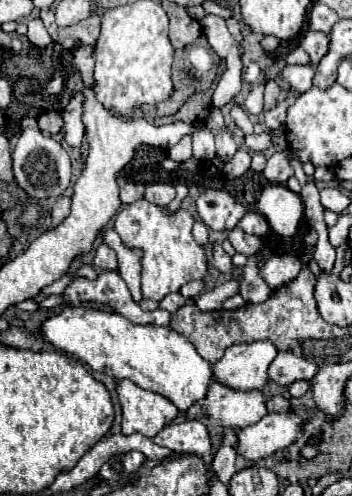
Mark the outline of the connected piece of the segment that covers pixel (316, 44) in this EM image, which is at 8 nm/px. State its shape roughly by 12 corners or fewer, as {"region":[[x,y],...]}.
{"region":[[307,32],[301,40],[311,58],[311,66],[329,50],[329,38],[323,32]]}

